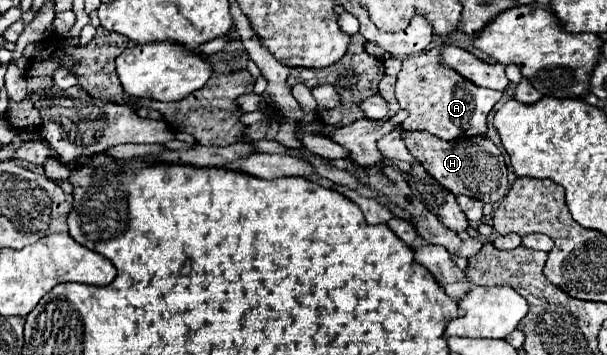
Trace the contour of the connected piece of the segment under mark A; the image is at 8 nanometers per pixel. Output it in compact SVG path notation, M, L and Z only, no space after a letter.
M444 45L406 57L402 61L402 69L396 81L396 99L400 107L410 113L406 121L402 123L402 129L404 131L426 131L444 141L486 135L488 113L500 101L502 93L494 89L476 87L468 83L468 79L460 77L456 71L442 67L438 63L442 49Z

